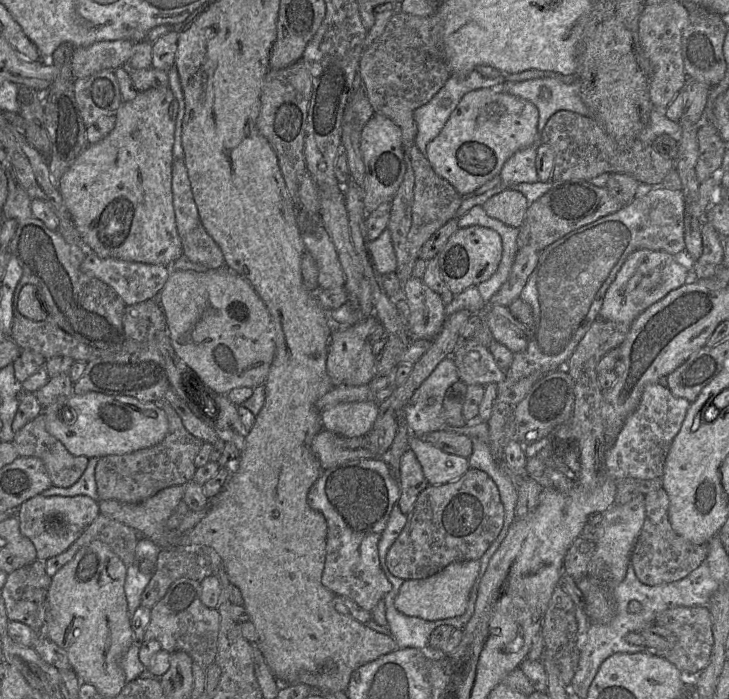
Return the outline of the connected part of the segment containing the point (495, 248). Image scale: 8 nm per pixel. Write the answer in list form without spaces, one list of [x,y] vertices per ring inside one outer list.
[[[467,226],[452,233],[437,254],[441,277],[453,295],[488,280],[497,269],[502,255],[500,235],[484,226]]]

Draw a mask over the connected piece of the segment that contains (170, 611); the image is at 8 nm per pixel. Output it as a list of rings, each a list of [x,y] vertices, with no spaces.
[[[186,576],[175,580],[164,597],[150,609],[150,622],[143,640],[157,640],[169,653],[184,651],[203,668],[214,663],[217,655],[220,614],[201,601],[201,583]]]

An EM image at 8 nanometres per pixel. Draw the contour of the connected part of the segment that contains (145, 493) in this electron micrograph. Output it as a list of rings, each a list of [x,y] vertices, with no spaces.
[[[162,400],[159,405],[168,420],[168,432],[158,444],[122,455],[100,457],[95,468],[95,480],[99,500],[116,500],[122,503],[140,503],[159,491],[192,481],[196,471],[195,457],[203,442],[191,435],[173,407]]]

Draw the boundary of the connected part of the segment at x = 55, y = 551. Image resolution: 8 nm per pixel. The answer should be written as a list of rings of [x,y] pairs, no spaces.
[[[38,494],[16,509],[21,534],[35,546],[36,560],[44,561],[66,551],[99,514],[98,502],[84,495],[44,497]]]

